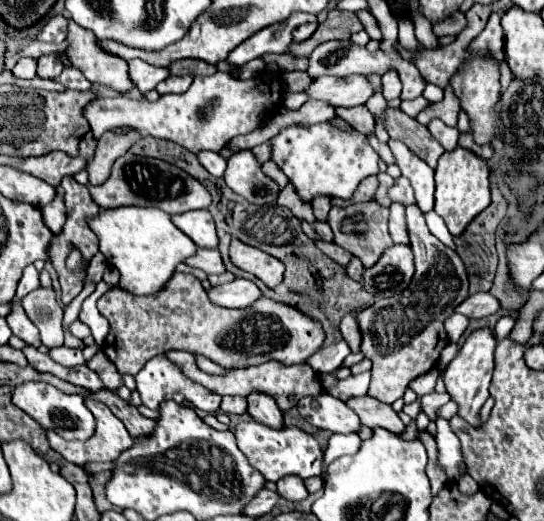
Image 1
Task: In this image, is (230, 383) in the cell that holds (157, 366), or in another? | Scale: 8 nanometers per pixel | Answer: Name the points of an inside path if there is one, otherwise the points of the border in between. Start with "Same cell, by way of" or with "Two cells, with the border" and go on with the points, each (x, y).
Two cells, with the border (166, 354), (170, 361), (180, 365), (184, 375), (201, 383), (210, 391), (223, 396)

